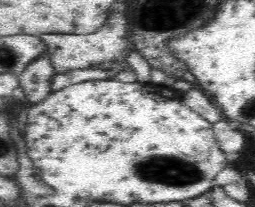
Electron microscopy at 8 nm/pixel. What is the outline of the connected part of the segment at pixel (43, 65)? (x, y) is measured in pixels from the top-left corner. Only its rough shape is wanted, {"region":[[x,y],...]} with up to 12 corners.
{"region":[[46,55],[18,74],[26,101],[38,103],[52,91],[56,74]]}

